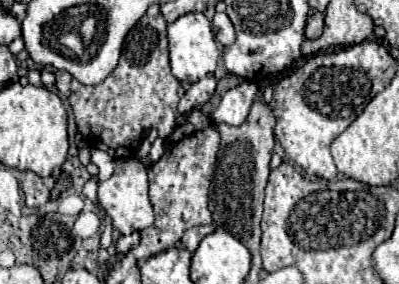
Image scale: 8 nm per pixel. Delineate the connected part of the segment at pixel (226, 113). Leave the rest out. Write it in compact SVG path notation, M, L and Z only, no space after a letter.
M243 82L235 88L231 88L211 114L213 122L225 122L231 126L241 126L251 110L251 104L259 92L259 86L255 82Z

